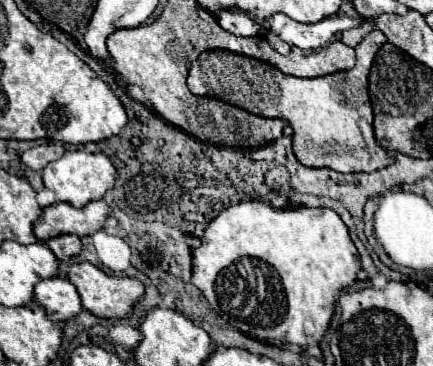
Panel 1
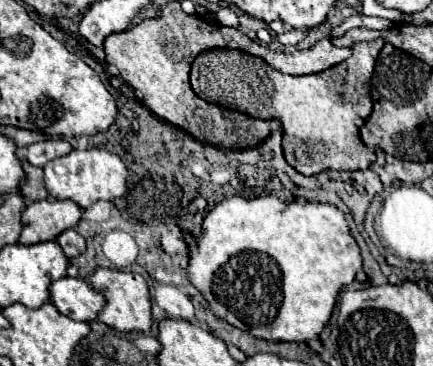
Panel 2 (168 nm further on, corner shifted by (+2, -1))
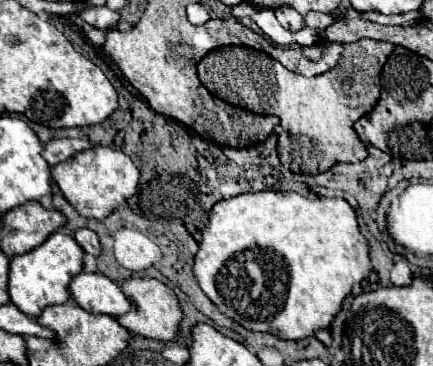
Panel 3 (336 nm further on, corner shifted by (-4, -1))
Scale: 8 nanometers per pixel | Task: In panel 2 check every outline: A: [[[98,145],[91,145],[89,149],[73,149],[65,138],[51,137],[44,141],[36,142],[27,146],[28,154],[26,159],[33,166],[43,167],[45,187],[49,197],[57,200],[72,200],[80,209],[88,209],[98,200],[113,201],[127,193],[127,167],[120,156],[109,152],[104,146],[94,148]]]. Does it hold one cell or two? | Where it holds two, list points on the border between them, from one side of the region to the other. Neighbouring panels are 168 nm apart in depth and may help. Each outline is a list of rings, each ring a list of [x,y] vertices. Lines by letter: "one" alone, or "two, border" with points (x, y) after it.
A: two, border (73, 149), (65, 155), (47, 161), (42, 166)

